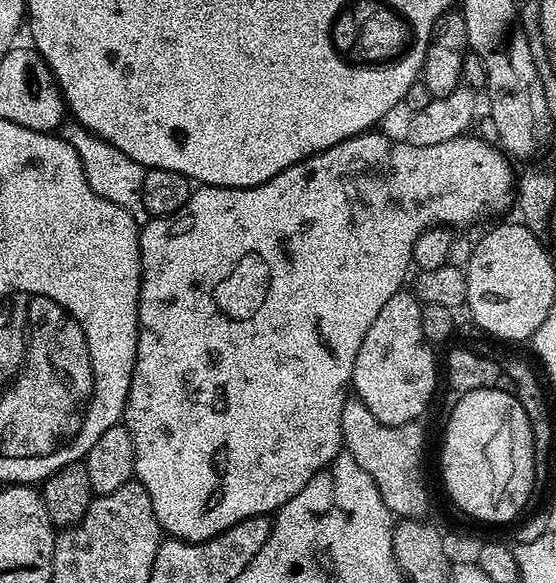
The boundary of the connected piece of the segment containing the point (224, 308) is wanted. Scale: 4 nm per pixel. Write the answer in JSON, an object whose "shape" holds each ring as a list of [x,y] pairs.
{"shape":[[[367,132],[358,134],[354,138],[344,140],[327,150],[321,150],[319,154],[312,155],[295,166],[290,166],[284,172],[280,172],[272,180],[268,180],[259,186],[248,186],[245,188],[235,188],[232,186],[202,186],[191,193],[186,201],[186,206],[180,208],[169,216],[154,216],[141,227],[138,235],[138,253],[142,260],[142,281],[138,287],[138,347],[136,348],[136,360],[134,361],[134,371],[130,381],[130,391],[126,397],[126,409],[124,411],[124,425],[126,431],[132,436],[134,445],[134,478],[150,494],[152,508],[156,512],[156,520],[159,526],[171,539],[183,542],[206,542],[209,538],[214,538],[222,534],[228,528],[240,524],[249,518],[255,518],[261,514],[273,515],[281,506],[288,504],[308,480],[316,472],[323,470],[327,464],[335,458],[343,449],[342,444],[342,425],[340,416],[344,412],[344,404],[352,390],[354,380],[354,365],[356,364],[356,352],[360,352],[360,344],[364,344],[364,336],[368,328],[372,328],[372,323],[376,321],[376,315],[380,308],[392,300],[392,296],[403,289],[406,278],[406,269],[411,269],[414,257],[414,245],[416,240],[426,230],[433,230],[436,226],[447,228],[459,228],[466,226],[469,222],[478,222],[481,218],[486,218],[489,214],[494,214],[497,210],[502,210],[506,205],[511,205],[512,199],[516,194],[516,170],[510,167],[511,159],[497,145],[489,146],[482,138],[470,138],[463,136],[444,140],[444,144],[432,144],[429,148],[414,146],[405,140],[397,142],[394,138],[389,138],[386,134],[379,132]]]}

